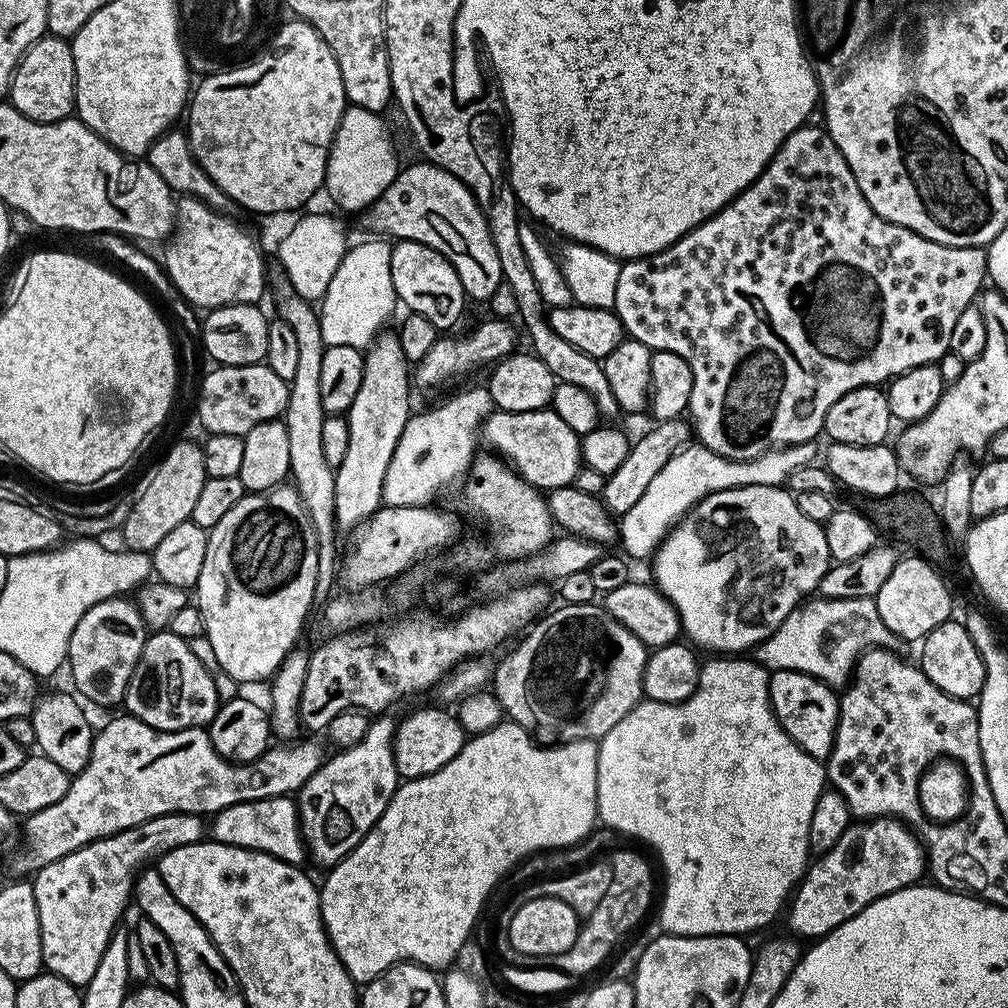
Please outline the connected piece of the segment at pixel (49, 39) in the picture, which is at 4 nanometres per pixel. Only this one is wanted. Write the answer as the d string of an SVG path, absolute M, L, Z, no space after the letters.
M45 34L26 50L12 74L10 103L26 118L49 124L69 119L76 106L76 71L71 43L63 36Z

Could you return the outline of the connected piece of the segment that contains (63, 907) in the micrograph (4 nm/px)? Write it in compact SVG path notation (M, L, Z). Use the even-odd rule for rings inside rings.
M175 812L95 840L39 869L31 886L38 906L44 968L71 984L88 984L90 978L94 978L94 970L113 932L121 923L124 907L133 899L134 885L141 869L165 852L184 844L201 843L205 836L203 815Z

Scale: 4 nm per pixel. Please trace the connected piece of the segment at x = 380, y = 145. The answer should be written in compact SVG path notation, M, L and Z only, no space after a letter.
M348 106L345 107L344 117L340 119L328 155L328 169L324 175L324 183L326 192L332 195L333 202L348 212L359 213L367 209L396 177L398 171L396 148L388 137L384 118L381 113Z

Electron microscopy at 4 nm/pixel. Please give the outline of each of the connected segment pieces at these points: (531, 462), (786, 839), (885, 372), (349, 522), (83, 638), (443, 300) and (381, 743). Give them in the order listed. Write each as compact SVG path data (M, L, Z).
M551 407L533 412L493 411L482 424L483 443L495 450L527 484L541 490L566 488L575 485L576 475L582 467L581 437L576 435Z
M871 596L862 598L812 598L801 603L787 618L754 650L762 665L755 664L748 658L712 658L709 664L705 663L700 670L698 686L690 698L686 698L676 707L666 702L658 702L647 698L640 703L614 726L599 741L598 744L598 790L596 791L596 810L601 821L604 820L613 833L625 832L628 836L637 836L645 840L654 851L660 855L664 863L664 876L668 879L668 885L664 888L664 901L660 904L660 917L658 923L665 933L673 936L739 936L744 932L752 932L755 928L764 928L785 907L786 901L793 895L794 889L805 874L810 863L808 851L808 835L810 834L810 814L814 814L814 806L818 802L821 792L826 788L826 768L821 761L815 760L806 750L802 750L786 734L784 727L778 722L778 718L772 709L770 694L768 693L769 670L781 672L782 670L795 670L813 676L816 680L822 680L829 686L844 686L851 681L852 669L860 655L864 651L879 646L889 650L895 649L898 638L880 620L878 606Z
M805 126L799 128L794 134L790 134L790 138L786 138L786 142L776 151L772 161L764 167L764 172L760 177L758 177L745 192L739 192L721 212L714 214L707 222L700 224L694 230L690 230L682 238L678 238L678 242L671 244L666 250L656 252L653 256L644 256L640 260L629 260L620 265L618 294L616 295L616 307L614 311L616 315L620 317L620 321L623 322L625 333L627 333L631 339L645 344L645 346L652 349L653 352L669 352L670 354L678 354L682 358L686 358L686 362L694 374L694 390L690 390L690 402L688 403L687 415L690 417L695 439L699 441L703 447L710 449L714 454L718 454L727 460L753 460L777 448L789 448L791 444L805 444L807 440L816 440L817 437L823 433L824 419L830 410L830 406L834 406L834 402L838 402L838 398L842 398L842 394L850 394L850 390L858 390L859 388L880 386L885 382L891 381L893 376L900 376L903 372L911 368L926 366L927 364L936 364L937 361L940 361L943 356L949 352L950 334L953 333L958 318L961 317L962 312L966 310L967 307L974 304L974 301L979 297L986 284L988 254L984 248L942 246L942 242L930 242L930 238L922 238L922 234L914 234L914 230L906 230L906 226L898 226L894 222L883 220L883 218L872 209L870 202L866 202L866 198L862 194L862 190L858 186L858 182L846 162L846 158L842 158L842 150L838 150L838 146L834 146L834 142L830 138L828 131L820 126L817 126L817 128L812 127L813 126Z
M395 331L383 333L364 352L364 373L358 395L346 413L350 426L350 447L336 473L336 522L341 529L356 530L382 507L383 479L399 436L408 422L410 361L402 354L402 342Z
M113 598L90 606L90 610L86 610L82 622L78 622L78 626L74 626L74 634L70 634L66 668L67 671L72 671L72 680L76 683L77 688L75 691L85 701L93 700L96 704L119 705L128 692L128 683L138 666L138 658L142 658L144 642L149 635L149 629L145 625L140 609L131 599Z
M396 240L390 254L390 278L394 278L396 299L405 304L408 312L422 314L429 322L434 322L437 330L452 330L464 312L466 297L460 276L451 262L438 250L413 240Z
M380 714L369 723L362 742L339 749L325 759L324 765L313 774L298 793L300 831L304 834L306 852L323 866L337 864L376 825L378 818L392 800L401 776L394 762L392 739L396 736L395 719Z

